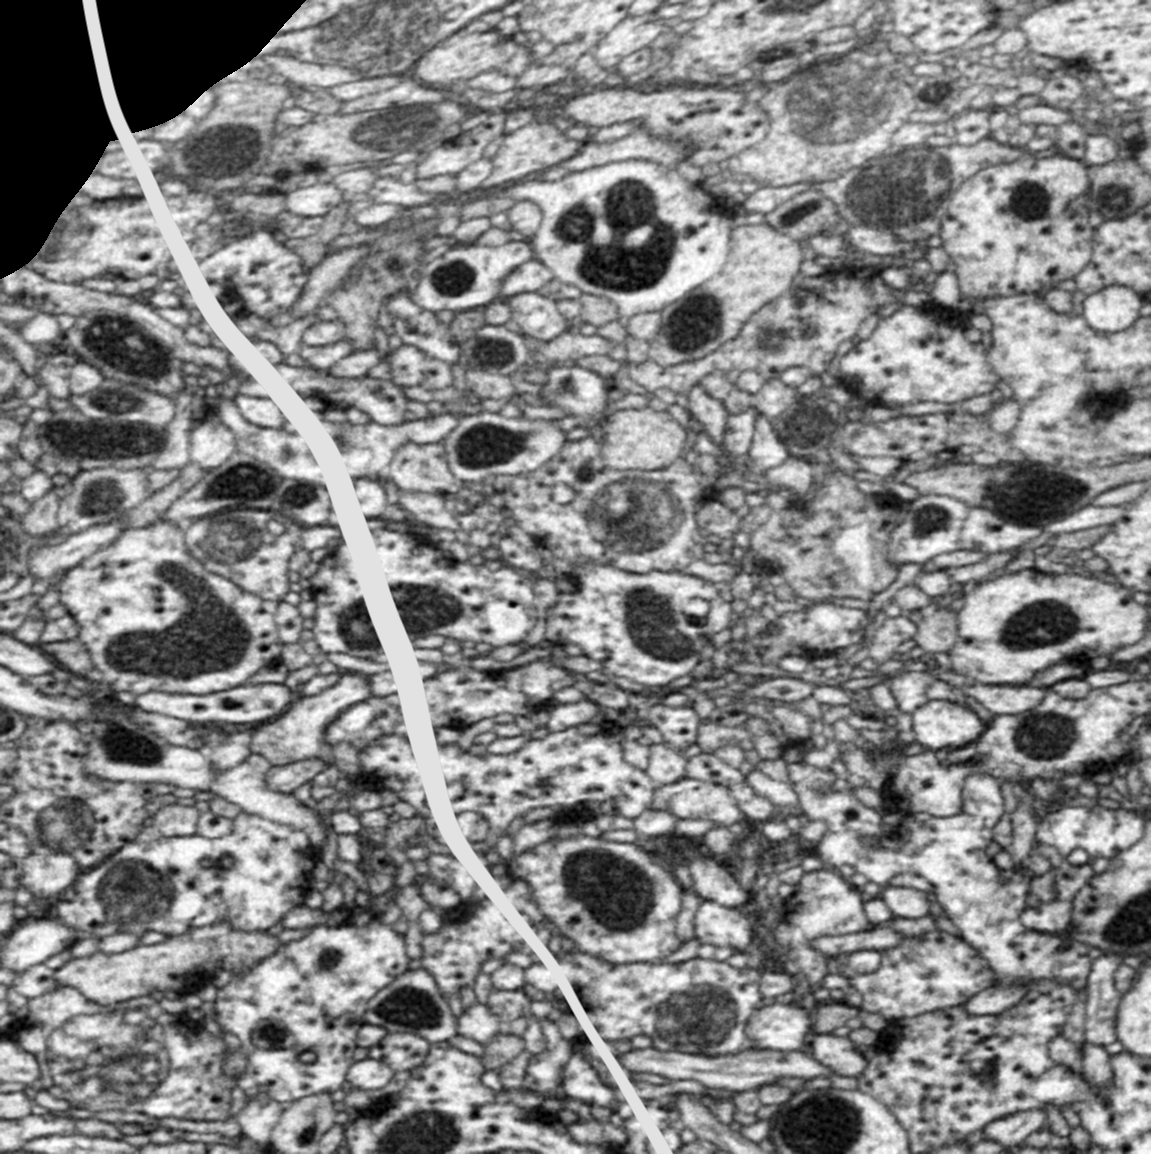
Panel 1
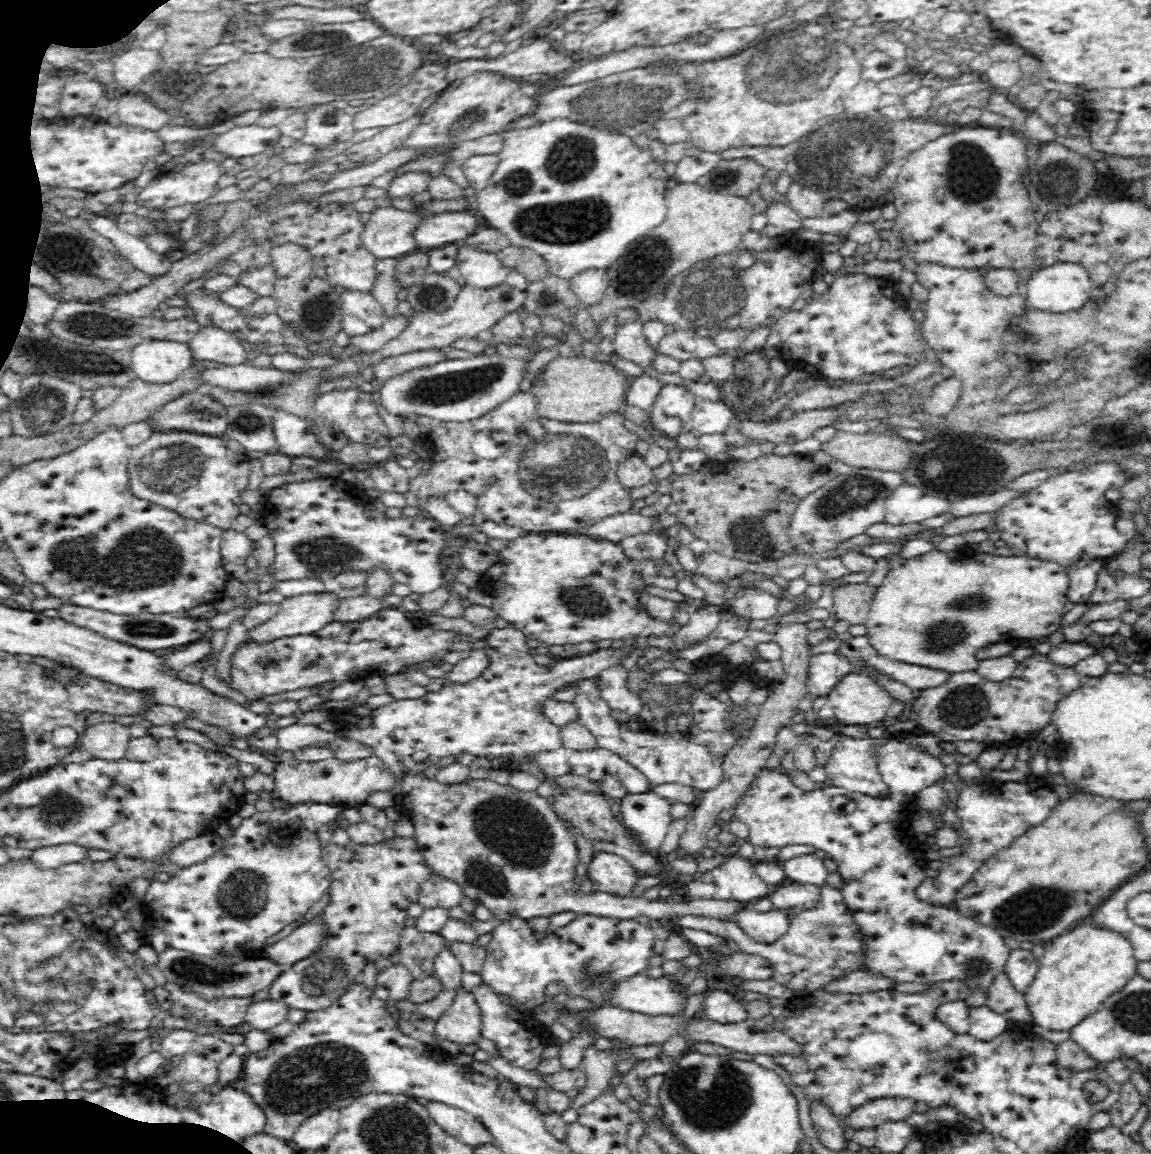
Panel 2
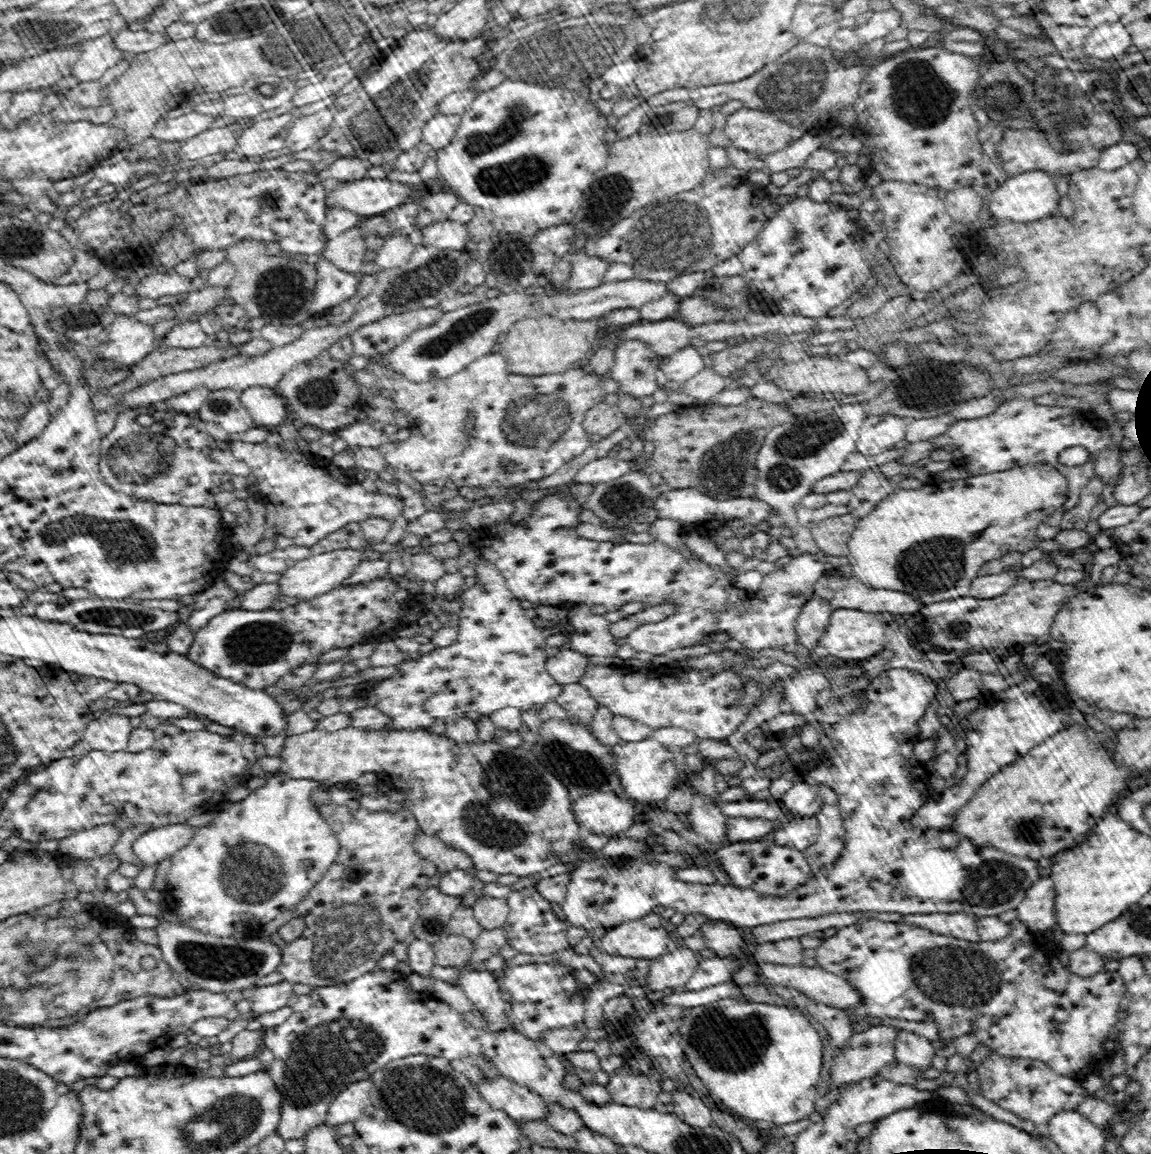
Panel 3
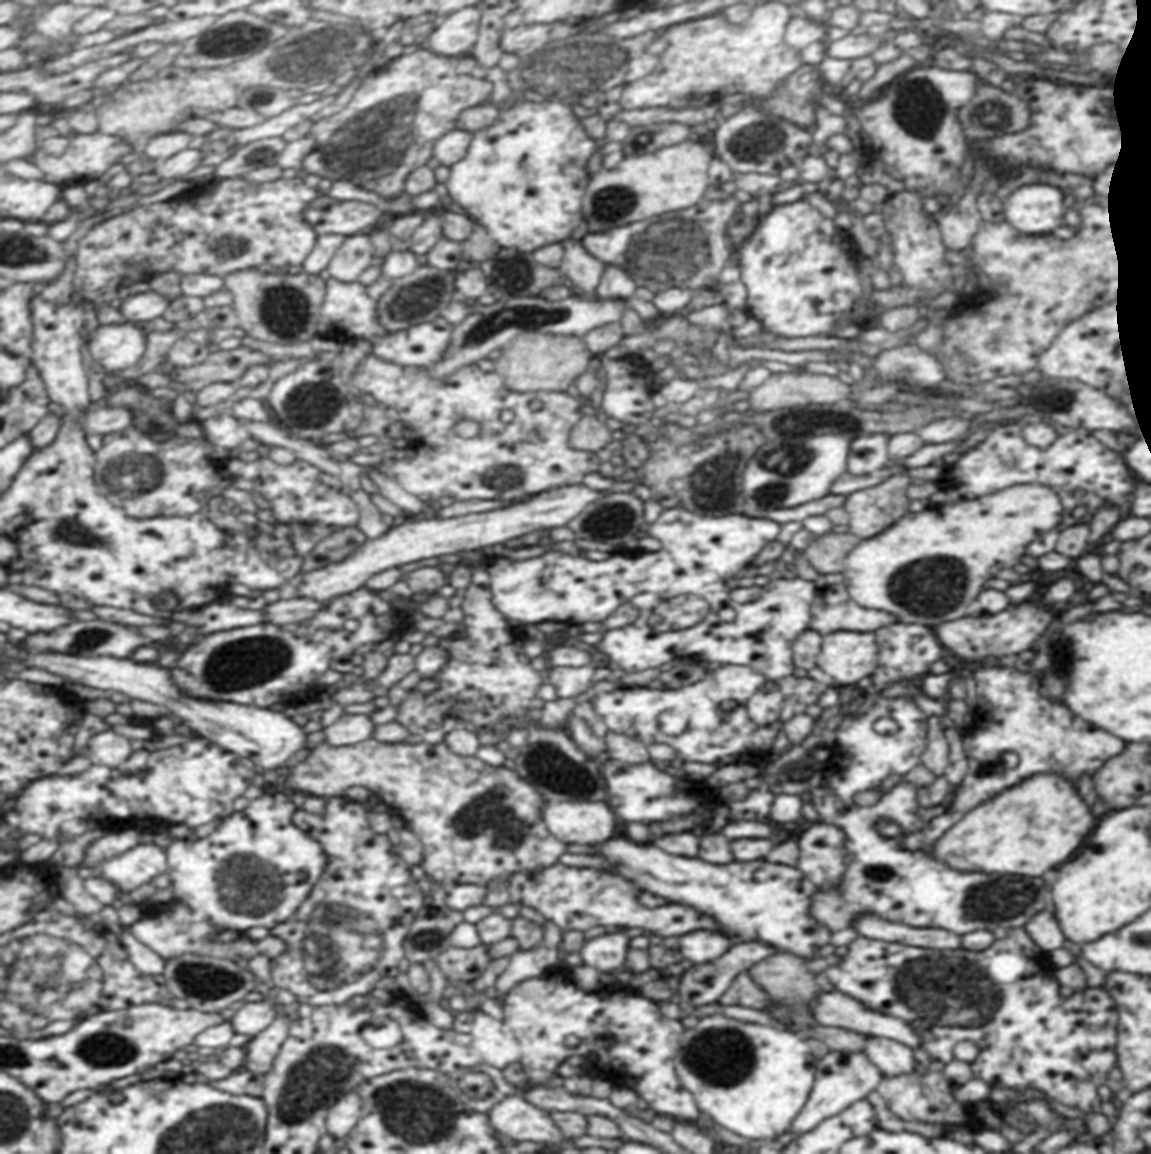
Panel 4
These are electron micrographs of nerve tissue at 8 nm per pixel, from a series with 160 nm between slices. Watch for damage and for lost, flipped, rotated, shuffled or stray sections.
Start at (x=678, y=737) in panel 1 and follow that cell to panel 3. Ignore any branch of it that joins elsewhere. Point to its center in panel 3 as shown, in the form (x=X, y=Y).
(x=704, y=702)

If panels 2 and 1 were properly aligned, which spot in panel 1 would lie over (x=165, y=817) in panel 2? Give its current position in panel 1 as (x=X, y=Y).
(x=243, y=890)

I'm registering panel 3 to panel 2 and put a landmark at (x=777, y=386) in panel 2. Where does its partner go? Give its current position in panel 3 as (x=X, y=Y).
(x=743, y=325)

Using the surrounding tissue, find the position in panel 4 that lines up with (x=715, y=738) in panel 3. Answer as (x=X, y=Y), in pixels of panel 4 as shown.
(x=711, y=757)

